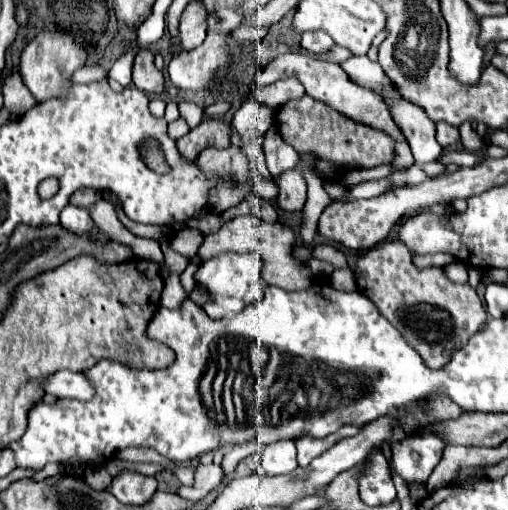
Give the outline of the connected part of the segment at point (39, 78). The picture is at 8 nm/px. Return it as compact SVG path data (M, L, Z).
M41 32L21 54L21 76L37 102L63 96L69 88L69 76L87 62L87 50L79 46L67 32Z

